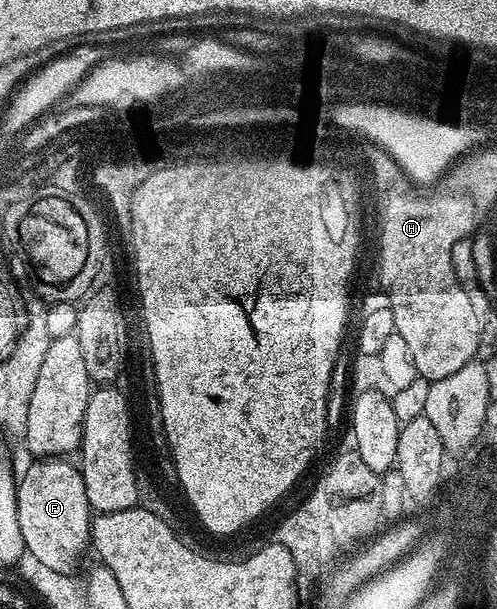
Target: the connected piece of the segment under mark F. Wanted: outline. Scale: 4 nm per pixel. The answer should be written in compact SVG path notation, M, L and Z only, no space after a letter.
M40 457L24 471L24 476L19 476L16 484L16 500L18 501L18 525L22 533L24 550L51 569L59 573L72 575L75 567L79 565L80 558L90 547L92 537L92 521L94 512L88 504L86 497L86 481L82 477L79 466L64 457Z

